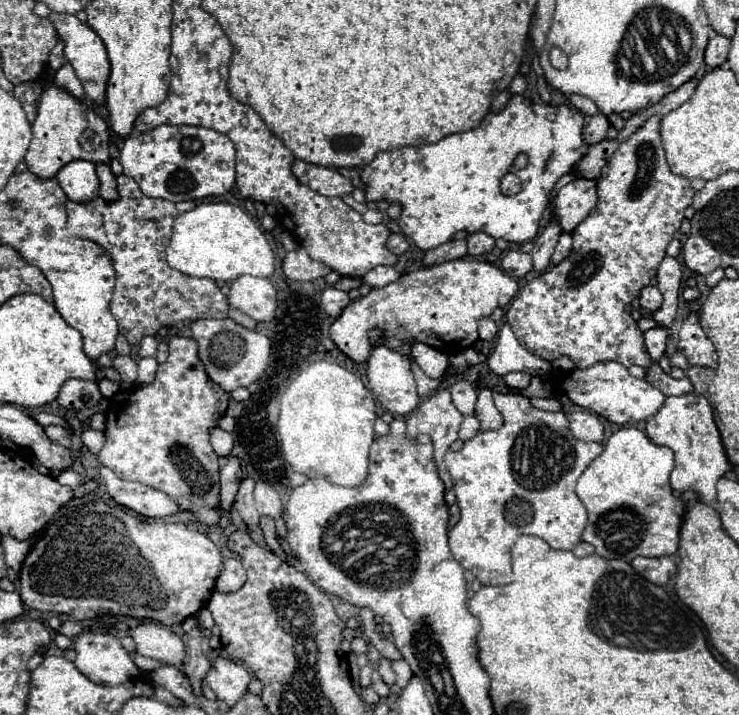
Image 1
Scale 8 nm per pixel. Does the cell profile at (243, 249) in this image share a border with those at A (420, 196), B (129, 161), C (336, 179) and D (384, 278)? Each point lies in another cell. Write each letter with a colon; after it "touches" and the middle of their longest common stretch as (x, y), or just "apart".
A: apart
B: touches (209, 199)
C: apart
D: apart

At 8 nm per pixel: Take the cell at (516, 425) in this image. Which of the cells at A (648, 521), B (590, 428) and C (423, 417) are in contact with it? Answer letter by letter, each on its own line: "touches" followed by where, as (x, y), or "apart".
A: touches (575, 485)
B: touches (577, 437)
C: touches (446, 468)

